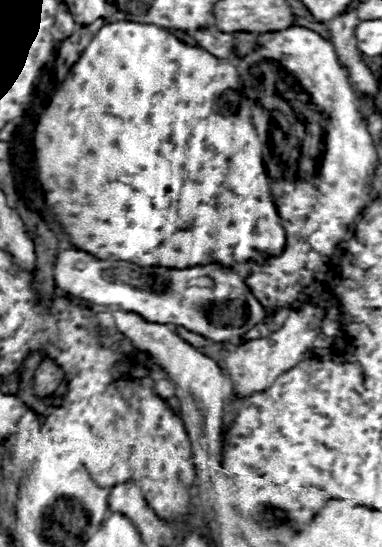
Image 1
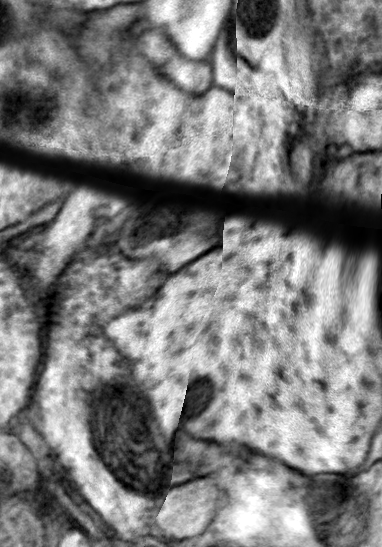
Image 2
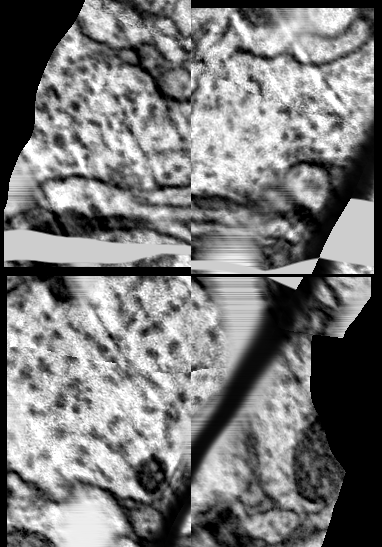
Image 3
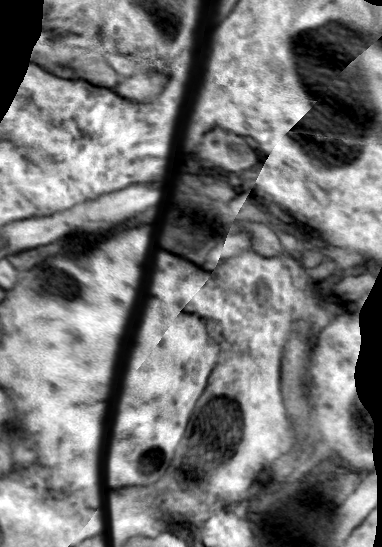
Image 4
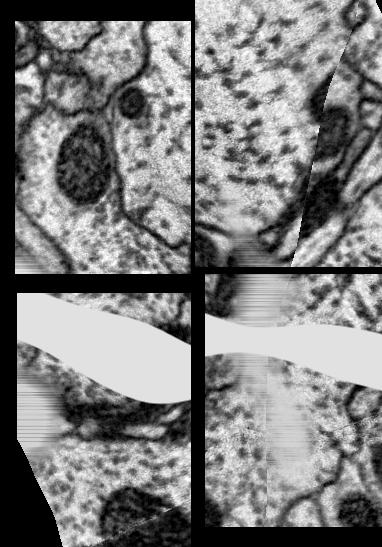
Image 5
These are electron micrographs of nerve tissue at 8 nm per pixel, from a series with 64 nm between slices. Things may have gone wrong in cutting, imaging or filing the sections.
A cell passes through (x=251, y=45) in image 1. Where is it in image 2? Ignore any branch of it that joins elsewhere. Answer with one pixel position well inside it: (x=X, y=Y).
(x=179, y=474)

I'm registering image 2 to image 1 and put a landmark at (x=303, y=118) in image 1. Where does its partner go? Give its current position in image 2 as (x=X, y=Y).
(x=117, y=454)

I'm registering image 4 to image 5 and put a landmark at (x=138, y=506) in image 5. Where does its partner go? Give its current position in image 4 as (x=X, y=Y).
(x=313, y=149)

